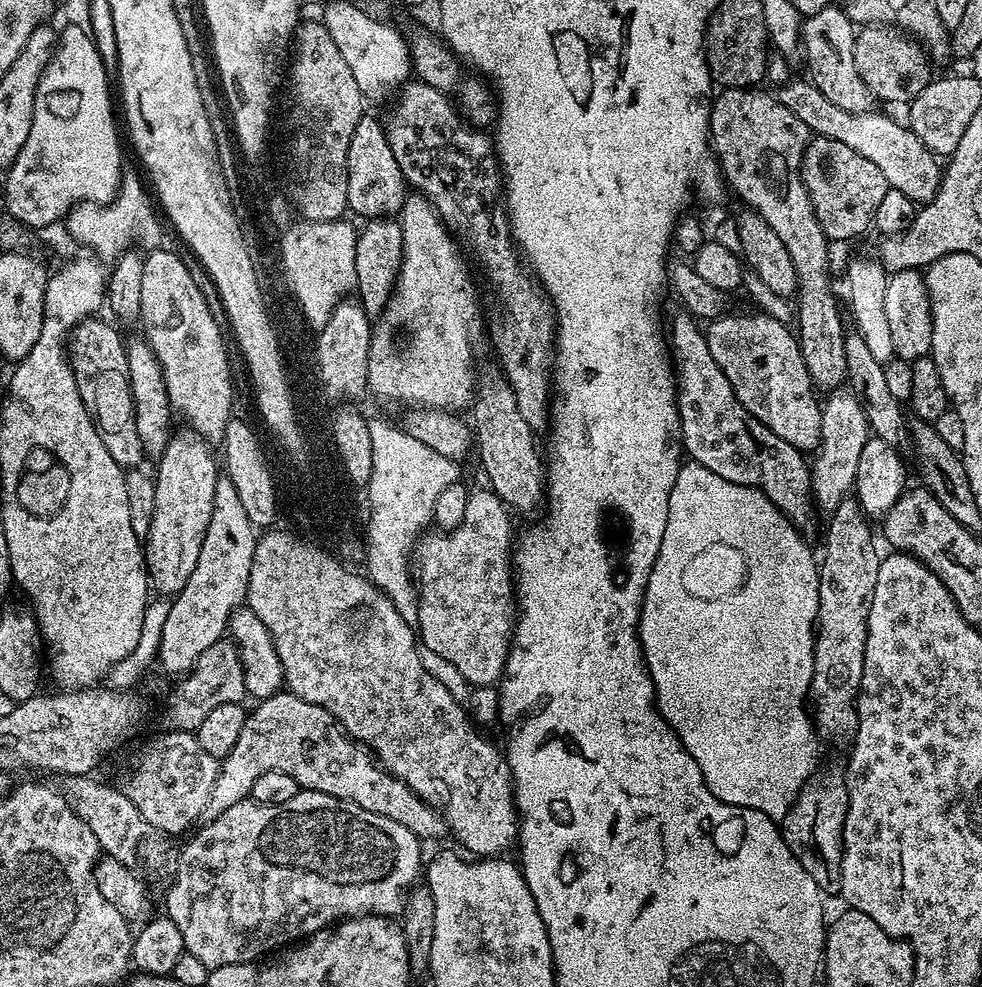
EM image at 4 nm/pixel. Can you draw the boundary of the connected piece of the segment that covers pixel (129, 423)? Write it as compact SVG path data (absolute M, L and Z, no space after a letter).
M85 318L72 329L66 351L80 397L84 399L102 442L106 442L106 450L110 450L110 458L114 458L122 469L136 470L143 465L140 463L145 463L146 457L142 441L138 439L138 426L132 421L134 402L126 362L126 340L110 325L96 319L100 318Z

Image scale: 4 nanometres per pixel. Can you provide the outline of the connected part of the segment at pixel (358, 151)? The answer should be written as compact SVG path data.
M365 114L354 126L354 138L350 138L348 151L348 181L346 198L349 209L363 218L392 218L403 208L406 199L406 181L390 150L385 125L379 124L372 114Z

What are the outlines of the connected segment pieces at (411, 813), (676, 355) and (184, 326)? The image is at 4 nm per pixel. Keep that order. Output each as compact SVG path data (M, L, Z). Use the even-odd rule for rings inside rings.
M281 690L270 698L259 701L255 707L253 712L251 709L244 717L242 734L238 734L234 750L230 750L230 754L219 761L220 769L216 775L214 790L210 794L208 805L204 807L204 816L208 820L218 818L222 810L230 810L234 802L249 799L254 782L258 782L262 774L270 774L270 770L282 770L282 774L290 774L290 778L294 778L294 782L298 782L301 789L330 794L334 798L345 800L347 804L357 804L362 810L382 814L398 822L398 826L406 826L406 830L413 832L421 841L436 840L440 835L445 835L446 825L438 813L420 800L414 790L410 790L401 780L385 772L372 753L363 744L353 740L325 708L314 706L287 690Z
M678 311L676 317L666 324L666 343L670 349L670 359L674 365L676 378L676 411L680 414L679 439L682 448L695 463L714 470L732 484L743 484L757 489L778 506L782 515L793 525L803 526L812 516L810 464L802 453L790 442L782 442L774 430L770 430L758 418L754 418L741 406L732 393L722 366L714 362L710 354L707 335L688 312Z
M152 252L144 256L142 274L142 300L140 320L144 329L142 335L154 350L162 366L162 378L166 382L168 405L177 417L185 420L187 427L205 442L223 441L232 412L232 368L228 365L228 352L224 349L224 336L208 309L208 300L202 289L196 285L192 272L172 252Z

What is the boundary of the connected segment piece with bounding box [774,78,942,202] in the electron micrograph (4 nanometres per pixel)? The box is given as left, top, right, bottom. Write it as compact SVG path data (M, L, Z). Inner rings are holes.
M793 78L787 84L779 85L774 95L782 102L782 106L786 106L786 110L790 110L790 114L802 118L809 133L842 142L850 146L850 150L862 154L862 158L874 162L874 166L882 170L882 178L886 178L888 186L894 190L902 190L906 198L917 202L933 200L940 191L942 164L936 153L912 133L911 127L904 125L903 128L898 121L883 116L882 113L876 112L877 110L842 110L842 106L834 106L834 102L830 102L830 98L826 98L826 94L822 94L822 90L818 90L818 86L814 86L811 79L803 79Z

